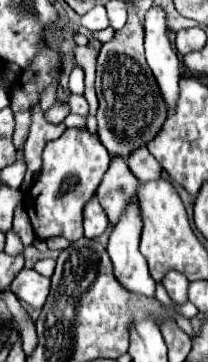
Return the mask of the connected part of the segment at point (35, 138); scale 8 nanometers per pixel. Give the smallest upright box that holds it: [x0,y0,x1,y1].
[20,104,66,192]

